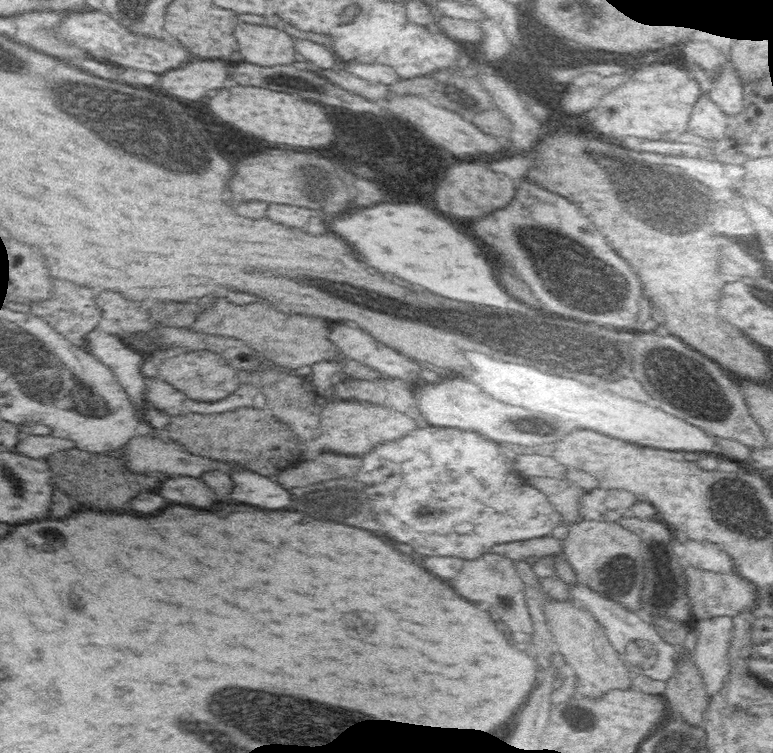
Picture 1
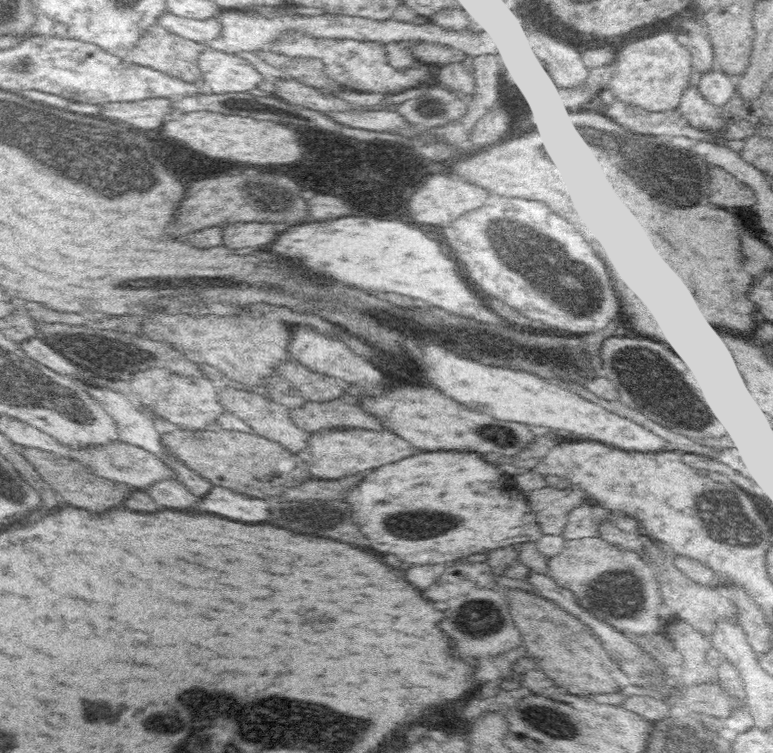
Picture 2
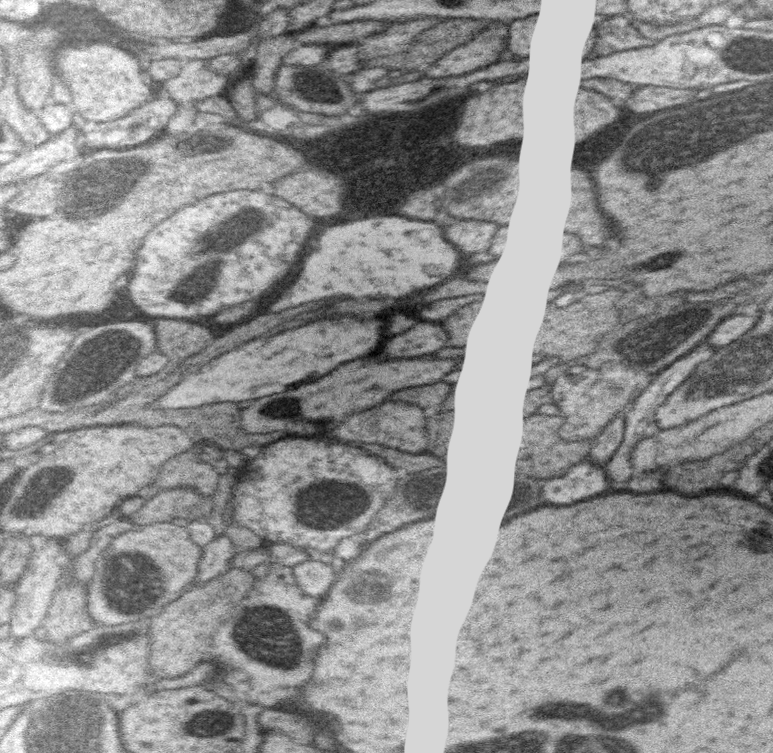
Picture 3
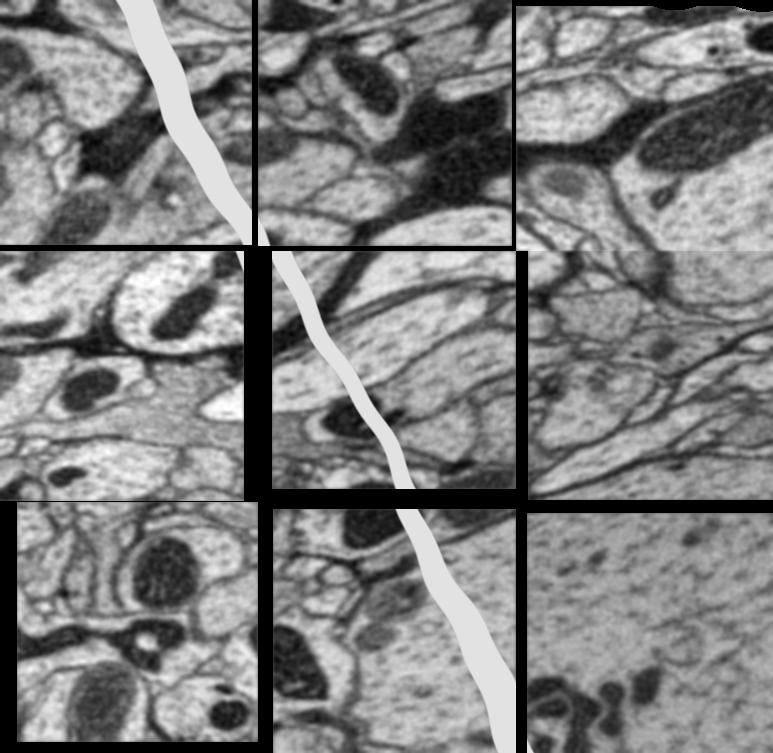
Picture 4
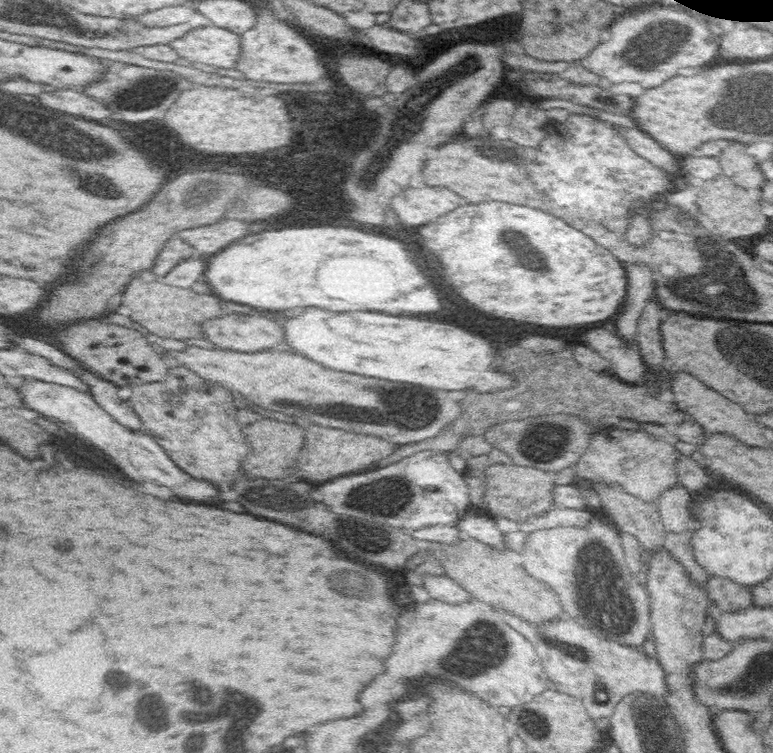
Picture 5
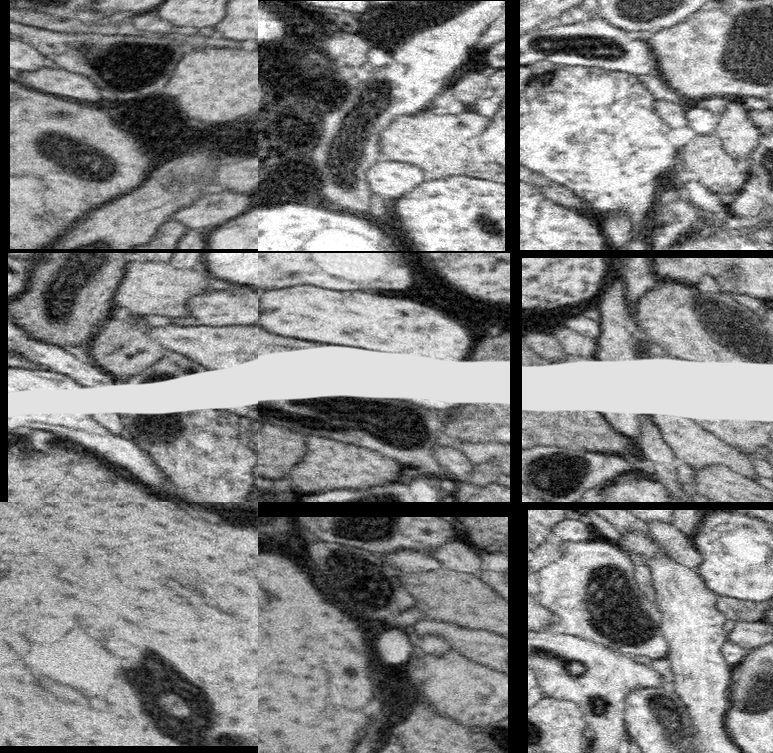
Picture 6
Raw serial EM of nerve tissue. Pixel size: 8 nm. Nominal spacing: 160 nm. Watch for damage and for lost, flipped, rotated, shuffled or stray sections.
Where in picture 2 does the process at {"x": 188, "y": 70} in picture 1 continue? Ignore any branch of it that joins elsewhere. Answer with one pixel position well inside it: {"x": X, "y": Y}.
{"x": 146, "y": 115}

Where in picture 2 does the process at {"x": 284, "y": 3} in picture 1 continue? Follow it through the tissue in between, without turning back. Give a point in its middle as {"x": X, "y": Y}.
{"x": 361, "y": 65}

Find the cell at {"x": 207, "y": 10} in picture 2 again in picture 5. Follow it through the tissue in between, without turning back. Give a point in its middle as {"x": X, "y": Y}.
{"x": 228, "y": 13}

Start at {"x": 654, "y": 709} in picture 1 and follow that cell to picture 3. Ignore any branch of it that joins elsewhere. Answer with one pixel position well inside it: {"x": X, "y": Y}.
{"x": 179, "y": 732}

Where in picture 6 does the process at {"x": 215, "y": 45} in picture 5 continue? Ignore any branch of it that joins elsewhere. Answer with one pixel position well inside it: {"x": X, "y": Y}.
{"x": 202, "y": 7}

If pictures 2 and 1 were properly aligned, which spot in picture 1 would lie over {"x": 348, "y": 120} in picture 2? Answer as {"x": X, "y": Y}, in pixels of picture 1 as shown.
{"x": 361, "y": 97}

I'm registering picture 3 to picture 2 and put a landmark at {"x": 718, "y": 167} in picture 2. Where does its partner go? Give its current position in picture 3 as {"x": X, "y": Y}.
{"x": 46, "y": 178}

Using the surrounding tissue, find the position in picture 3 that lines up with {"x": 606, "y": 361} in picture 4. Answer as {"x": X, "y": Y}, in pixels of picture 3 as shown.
{"x": 599, "y": 368}

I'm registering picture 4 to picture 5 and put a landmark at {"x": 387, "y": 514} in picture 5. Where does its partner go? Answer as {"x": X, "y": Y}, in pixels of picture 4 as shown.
{"x": 377, "y": 536}

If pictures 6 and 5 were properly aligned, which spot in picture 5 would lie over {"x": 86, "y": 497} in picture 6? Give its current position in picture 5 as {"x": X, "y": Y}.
{"x": 78, "y": 480}

